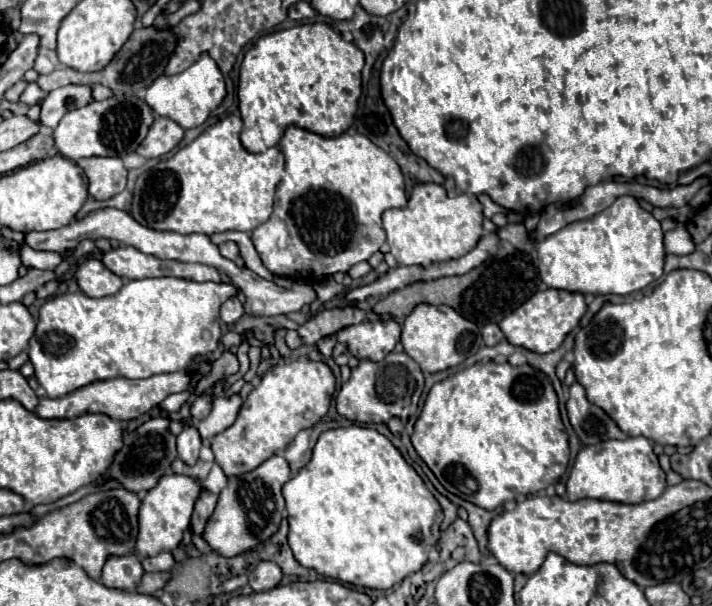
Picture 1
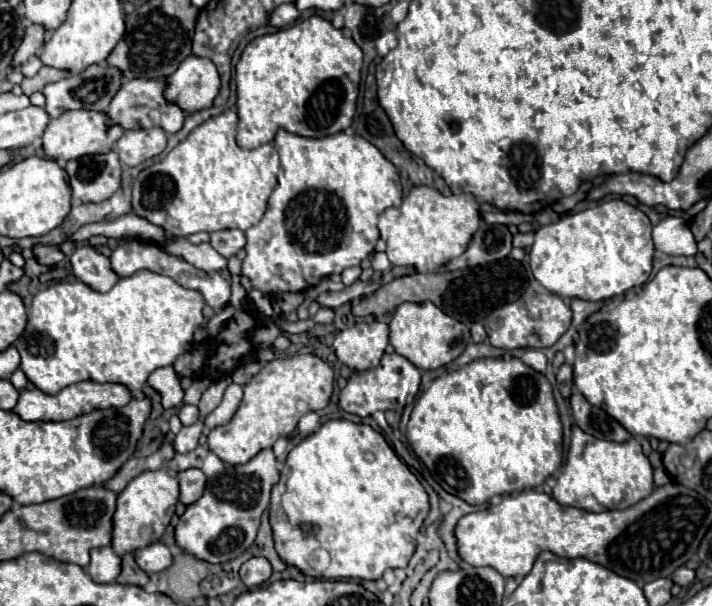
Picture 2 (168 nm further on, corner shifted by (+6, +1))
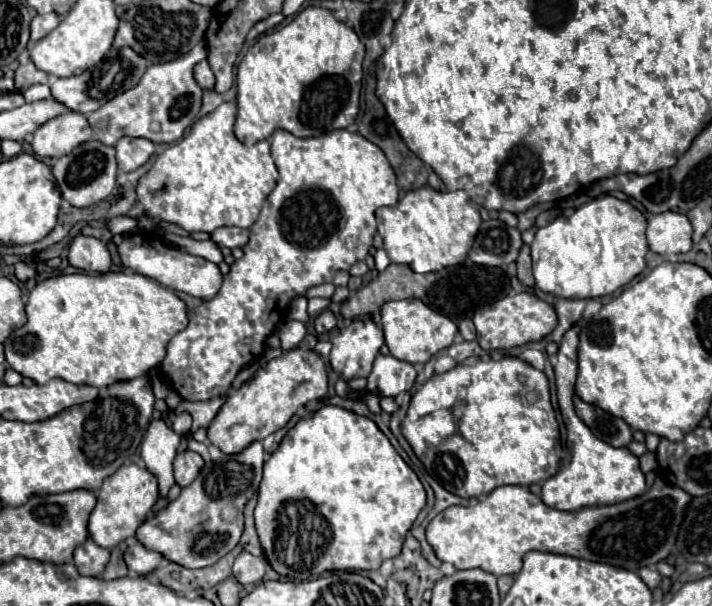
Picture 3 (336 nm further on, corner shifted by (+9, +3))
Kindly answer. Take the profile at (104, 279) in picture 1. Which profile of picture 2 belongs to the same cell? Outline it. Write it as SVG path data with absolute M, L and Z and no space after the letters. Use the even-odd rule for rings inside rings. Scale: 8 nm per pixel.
M83 245L73 251L71 269L77 279L101 293L109 291L119 279L117 273L111 269L109 259L95 251L91 245Z

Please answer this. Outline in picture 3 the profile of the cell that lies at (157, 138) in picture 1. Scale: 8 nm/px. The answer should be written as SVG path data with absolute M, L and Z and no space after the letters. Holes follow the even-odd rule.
M122 137L116 143L118 169L122 169L122 171L134 171L140 165L144 165L154 151L156 151L156 145L150 139Z

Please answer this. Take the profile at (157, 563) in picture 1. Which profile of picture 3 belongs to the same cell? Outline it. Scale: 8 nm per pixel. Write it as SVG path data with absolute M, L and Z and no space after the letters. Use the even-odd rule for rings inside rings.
M128 539L126 541L128 549L124 553L124 561L128 565L128 569L132 573L138 573L138 575L148 575L152 573L158 563L164 559L160 553L154 553L150 549L146 549L138 539Z

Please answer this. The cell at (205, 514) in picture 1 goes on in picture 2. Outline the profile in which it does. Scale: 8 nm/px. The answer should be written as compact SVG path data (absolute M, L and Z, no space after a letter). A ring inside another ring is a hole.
M197 467L185 469L185 471L177 471L177 481L179 481L179 499L181 503L189 505L195 503L205 489L205 473Z

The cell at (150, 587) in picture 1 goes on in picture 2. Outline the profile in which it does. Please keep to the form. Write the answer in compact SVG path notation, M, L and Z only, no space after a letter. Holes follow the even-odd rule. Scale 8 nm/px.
M125 553L123 557L123 563L121 563L121 573L119 577L115 579L117 583L129 583L129 585L139 585L139 587L145 587L145 583L149 581L147 573L141 571L137 565L135 565L135 559L131 553Z

